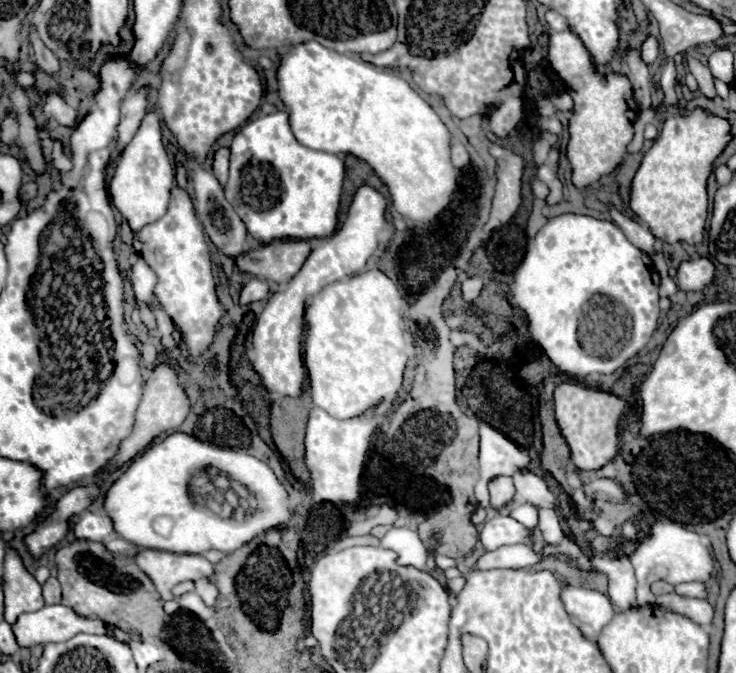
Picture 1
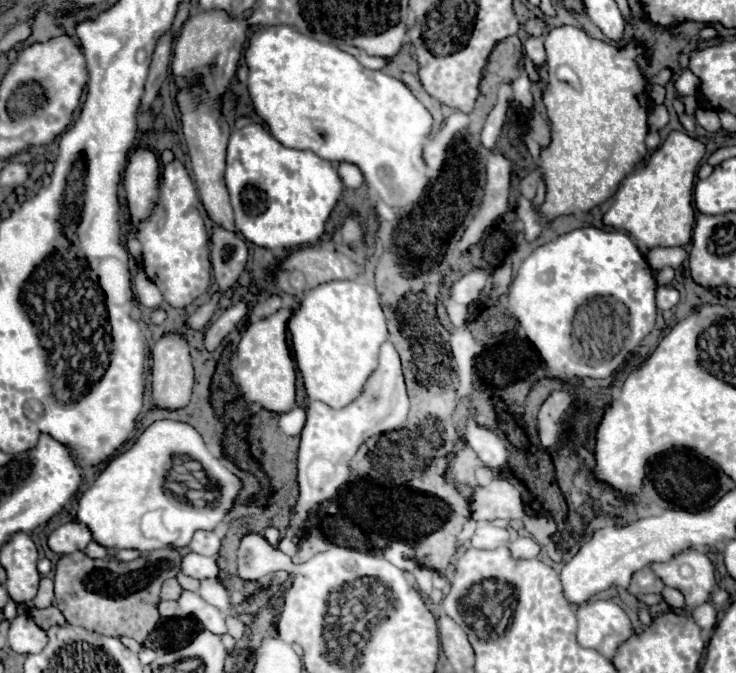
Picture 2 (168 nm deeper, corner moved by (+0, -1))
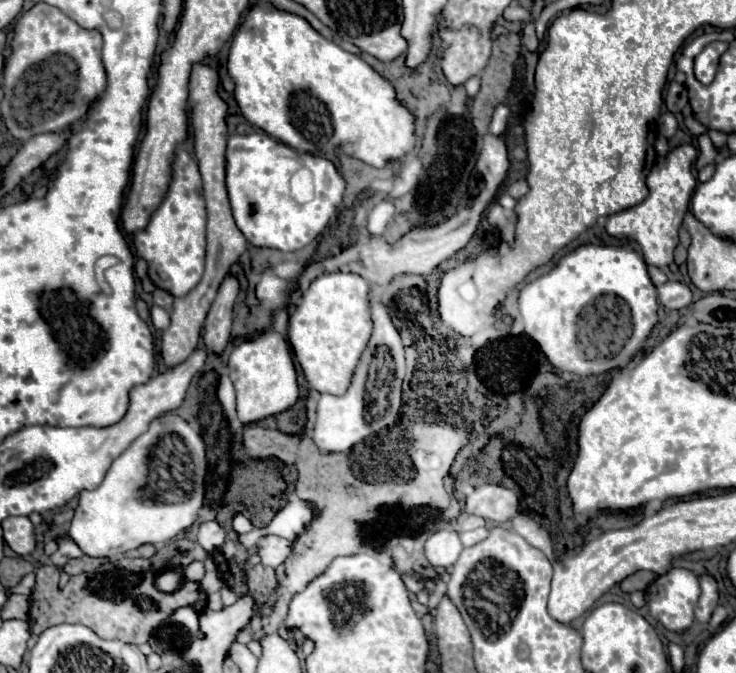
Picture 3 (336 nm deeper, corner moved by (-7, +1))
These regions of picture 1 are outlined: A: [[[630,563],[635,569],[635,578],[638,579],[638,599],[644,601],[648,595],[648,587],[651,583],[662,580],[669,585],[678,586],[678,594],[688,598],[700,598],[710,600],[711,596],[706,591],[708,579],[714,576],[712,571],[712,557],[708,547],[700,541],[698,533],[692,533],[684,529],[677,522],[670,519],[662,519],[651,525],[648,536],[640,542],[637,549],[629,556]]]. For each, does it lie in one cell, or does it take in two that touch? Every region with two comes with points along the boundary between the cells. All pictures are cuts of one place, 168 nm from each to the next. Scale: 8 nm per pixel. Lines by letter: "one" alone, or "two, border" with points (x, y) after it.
A: two, border (680, 584), (688, 581), (700, 581), (707, 585)

